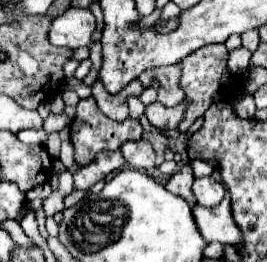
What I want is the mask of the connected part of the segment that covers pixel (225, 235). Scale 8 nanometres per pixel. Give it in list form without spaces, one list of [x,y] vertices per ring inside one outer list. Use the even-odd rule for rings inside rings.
[[[227,188],[224,200],[218,206],[214,208],[196,206],[194,220],[196,220],[196,226],[200,228],[200,234],[204,236],[204,242],[220,242],[220,244],[232,244],[232,246],[238,246],[242,242],[242,234],[232,220],[230,193]]]

